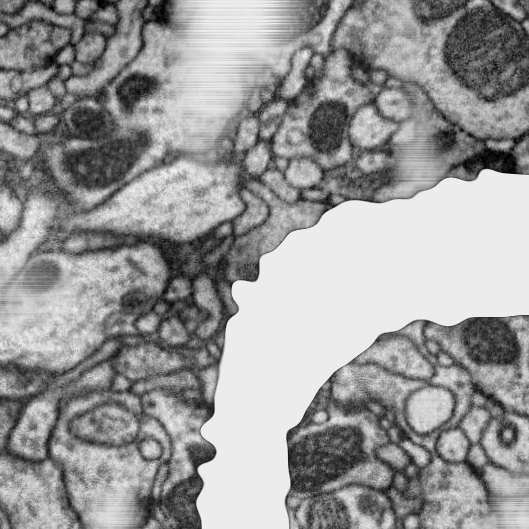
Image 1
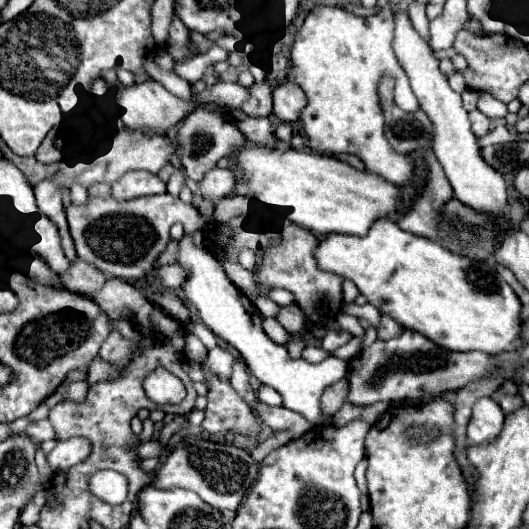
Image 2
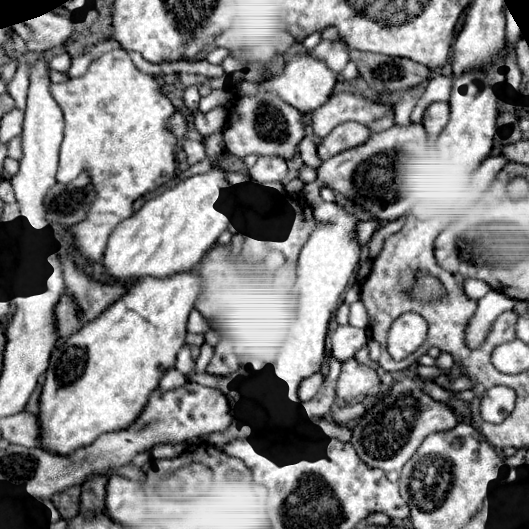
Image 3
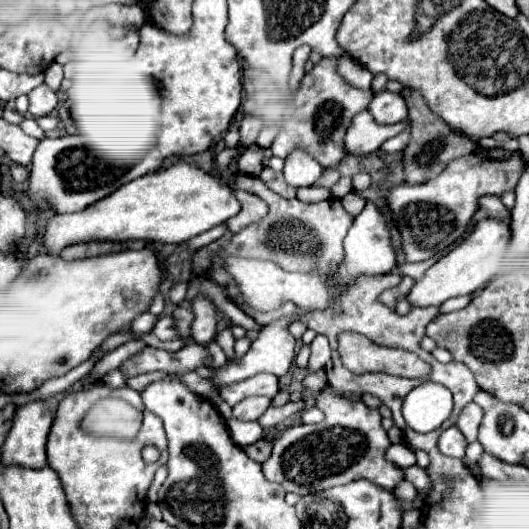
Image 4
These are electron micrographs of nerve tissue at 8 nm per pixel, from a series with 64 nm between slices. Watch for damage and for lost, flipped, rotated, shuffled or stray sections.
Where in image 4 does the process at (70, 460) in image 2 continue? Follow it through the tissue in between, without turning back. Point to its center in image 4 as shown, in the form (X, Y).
(452, 444)

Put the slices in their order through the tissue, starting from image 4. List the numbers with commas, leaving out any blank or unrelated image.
4, 1, 3, 2

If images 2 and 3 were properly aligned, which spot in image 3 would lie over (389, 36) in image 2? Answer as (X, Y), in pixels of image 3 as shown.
(57, 106)

